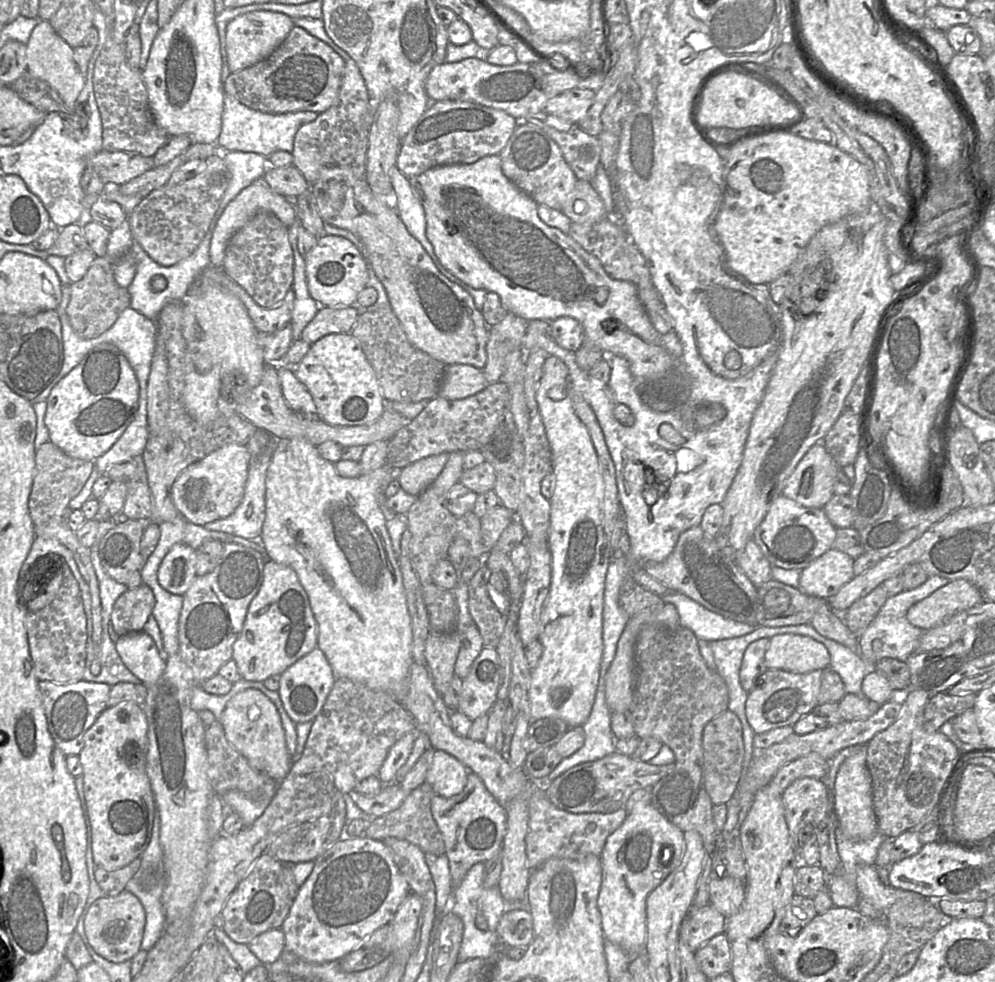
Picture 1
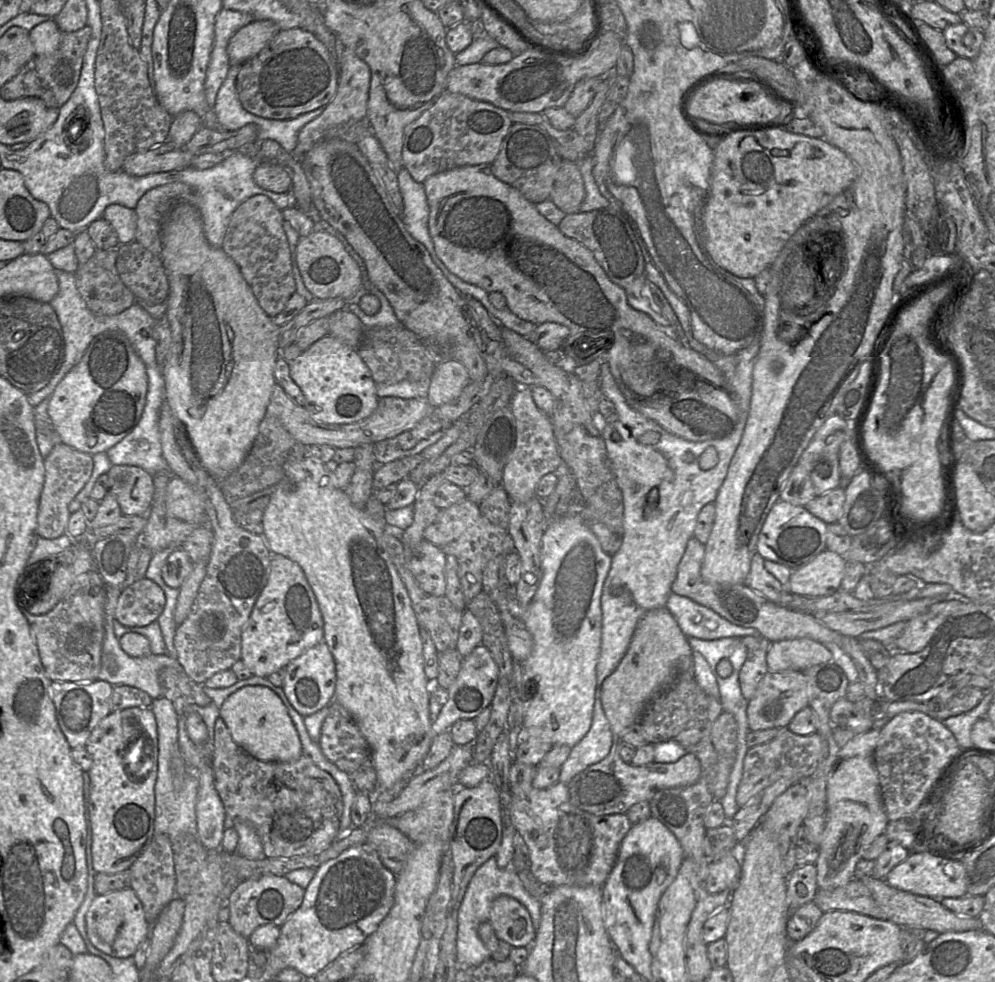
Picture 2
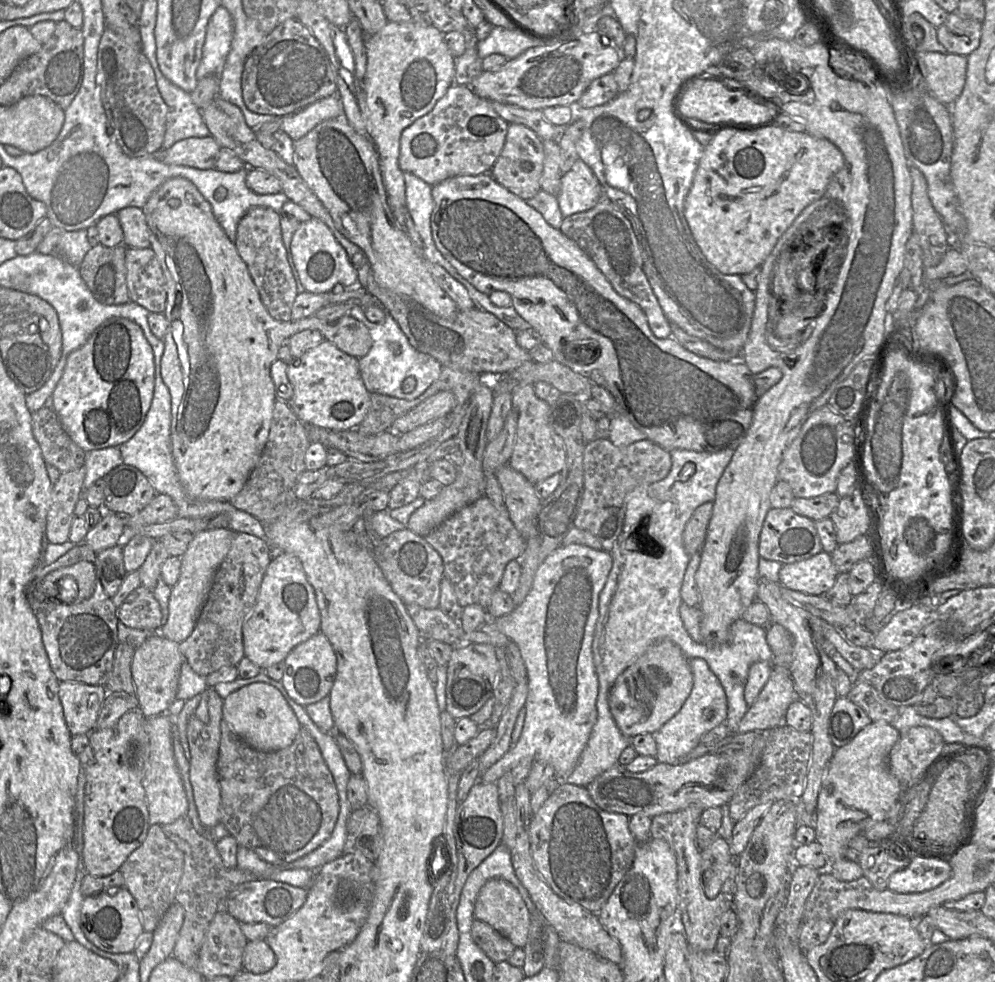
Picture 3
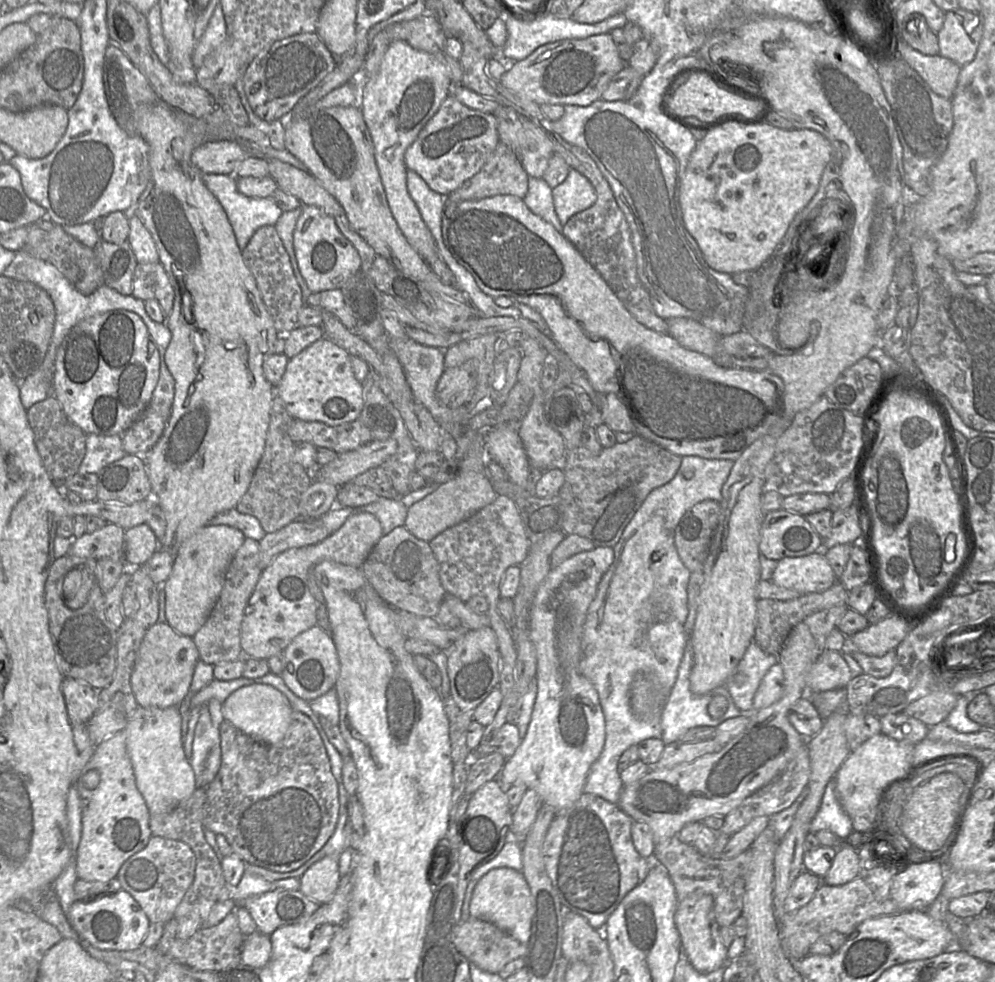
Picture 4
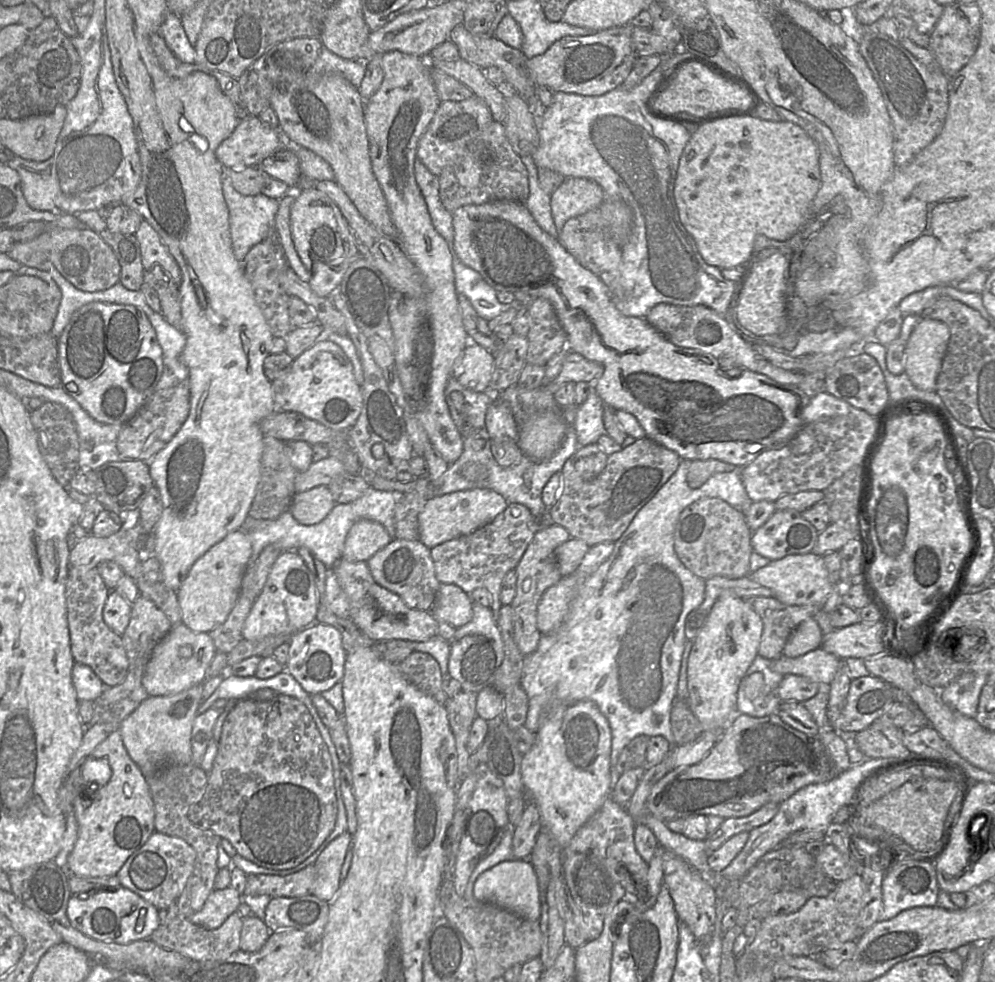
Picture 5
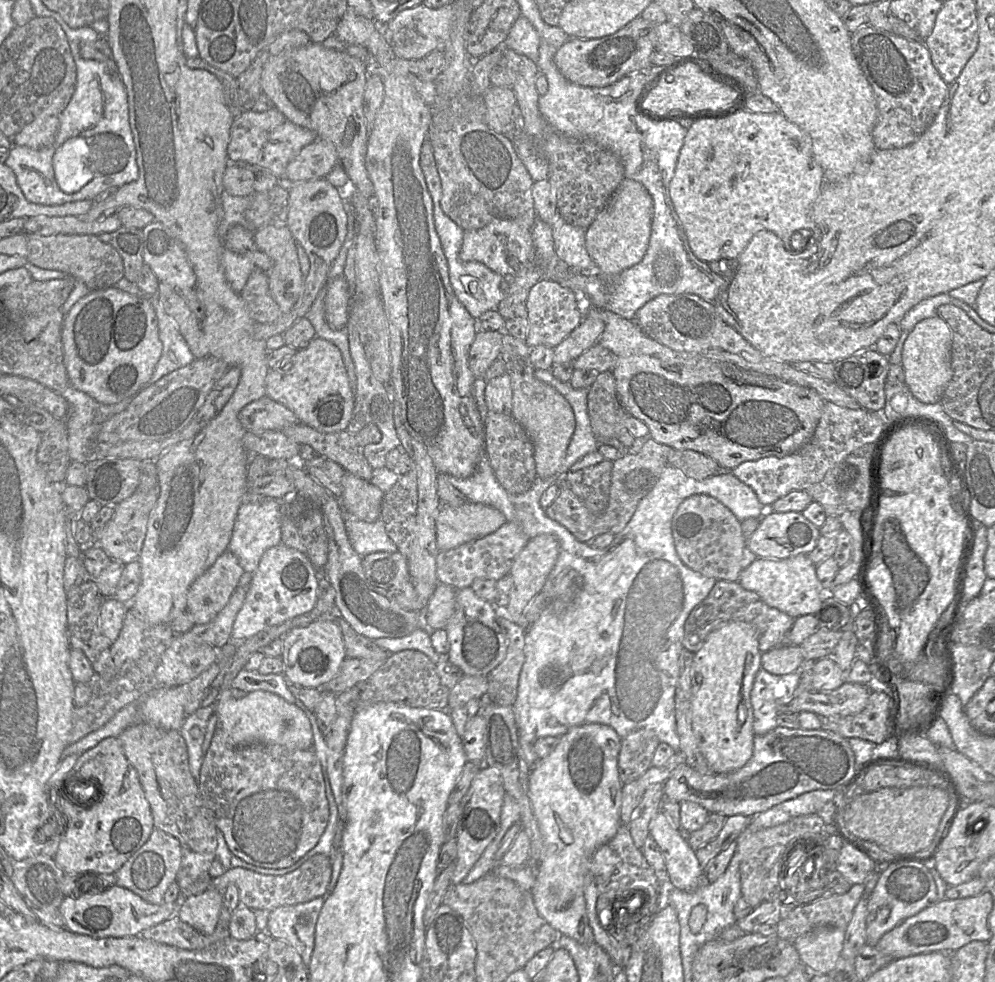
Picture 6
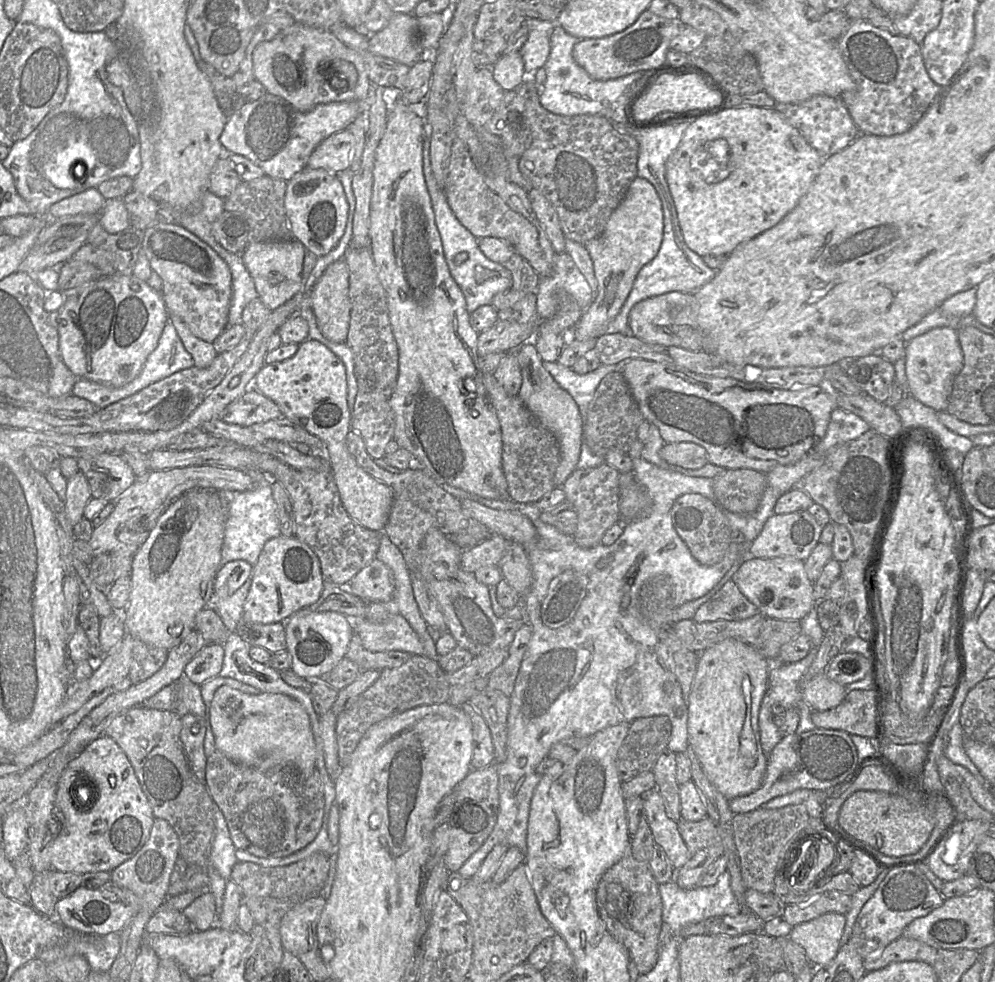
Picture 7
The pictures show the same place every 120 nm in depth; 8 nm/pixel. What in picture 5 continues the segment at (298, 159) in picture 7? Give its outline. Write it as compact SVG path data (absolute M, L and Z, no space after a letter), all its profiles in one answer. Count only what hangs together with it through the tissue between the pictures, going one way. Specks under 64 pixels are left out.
M249 115L239 121L215 155L225 170L258 167L264 159L287 147L287 143L280 129L271 128L259 116Z

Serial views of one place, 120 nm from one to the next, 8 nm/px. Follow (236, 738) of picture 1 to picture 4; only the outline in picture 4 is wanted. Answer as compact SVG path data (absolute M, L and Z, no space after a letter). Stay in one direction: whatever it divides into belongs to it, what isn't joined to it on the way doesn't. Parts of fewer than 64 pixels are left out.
M255 684L233 692L222 703L221 711L223 718L244 734L260 743L276 745L284 738L289 728L293 708L286 696L273 686Z

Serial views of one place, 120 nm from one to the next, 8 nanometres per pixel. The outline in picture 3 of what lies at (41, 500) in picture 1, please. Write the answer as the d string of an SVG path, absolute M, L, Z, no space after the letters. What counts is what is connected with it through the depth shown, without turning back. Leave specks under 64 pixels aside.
M84 465L61 473L52 486L51 502L46 517L46 536L49 543L62 544L69 540L75 505L82 496L85 478Z

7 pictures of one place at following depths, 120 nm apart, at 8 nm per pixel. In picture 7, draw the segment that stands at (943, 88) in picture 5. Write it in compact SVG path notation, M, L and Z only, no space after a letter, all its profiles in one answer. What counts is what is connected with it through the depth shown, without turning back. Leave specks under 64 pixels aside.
M851 20L838 44L855 82L855 89L840 98L860 133L893 136L909 131L940 91L926 71L921 45L909 37L890 33L866 20Z

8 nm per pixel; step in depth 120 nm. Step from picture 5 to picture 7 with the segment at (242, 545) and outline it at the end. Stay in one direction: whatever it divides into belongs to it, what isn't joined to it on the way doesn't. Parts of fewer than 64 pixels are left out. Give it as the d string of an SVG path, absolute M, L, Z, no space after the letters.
M234 560L220 568L214 580L214 595L225 599L234 594L252 576L253 566L244 560Z

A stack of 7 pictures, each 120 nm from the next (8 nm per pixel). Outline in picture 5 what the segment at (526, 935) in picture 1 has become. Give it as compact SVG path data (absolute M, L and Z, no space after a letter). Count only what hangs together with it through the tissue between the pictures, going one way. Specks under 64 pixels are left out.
M529 859L503 861L482 872L474 883L473 897L530 921L538 921L540 917L541 905L537 876Z

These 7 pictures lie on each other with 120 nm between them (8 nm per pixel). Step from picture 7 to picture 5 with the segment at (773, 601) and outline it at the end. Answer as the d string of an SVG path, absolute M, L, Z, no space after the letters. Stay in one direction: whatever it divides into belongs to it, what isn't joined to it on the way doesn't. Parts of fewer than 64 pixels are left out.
M809 552L807 554L788 555L779 560L773 560L768 565L749 573L750 579L772 591L774 597L787 605L815 606L814 618L819 624L822 635L830 634L835 629L830 623L829 613L822 609L833 584L828 577L823 556Z

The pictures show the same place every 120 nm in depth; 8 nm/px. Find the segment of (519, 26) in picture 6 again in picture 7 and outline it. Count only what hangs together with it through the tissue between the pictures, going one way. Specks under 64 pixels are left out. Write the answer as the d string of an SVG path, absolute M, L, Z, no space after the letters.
M526 18L524 25L528 27L528 39L519 50L526 73L526 81L522 85L533 86L535 73L544 67L550 54L550 39L556 22L544 21L535 18Z

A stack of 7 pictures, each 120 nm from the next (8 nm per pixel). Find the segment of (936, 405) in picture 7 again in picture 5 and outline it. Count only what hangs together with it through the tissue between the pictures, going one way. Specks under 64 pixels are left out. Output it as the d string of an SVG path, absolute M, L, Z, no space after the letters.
M921 318L916 324L906 342L904 372L918 389L936 391L936 381L941 370L949 338L948 326L939 320Z

